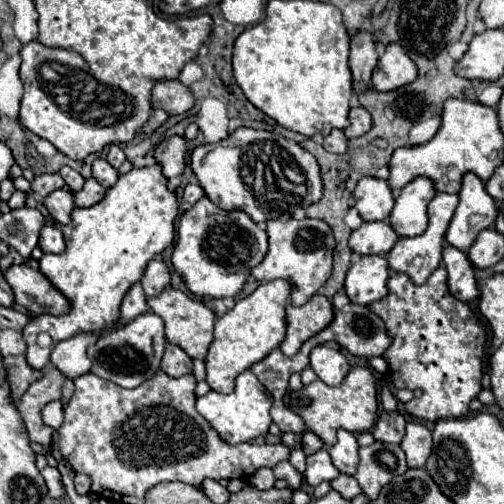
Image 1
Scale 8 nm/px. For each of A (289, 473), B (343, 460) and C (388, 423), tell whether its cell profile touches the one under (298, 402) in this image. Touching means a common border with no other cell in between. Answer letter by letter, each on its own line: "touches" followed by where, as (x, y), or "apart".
A: apart
B: touches (336, 433)
C: touches (374, 423)

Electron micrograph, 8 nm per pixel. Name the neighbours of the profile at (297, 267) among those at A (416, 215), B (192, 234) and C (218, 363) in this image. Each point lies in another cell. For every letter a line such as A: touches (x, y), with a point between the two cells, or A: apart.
A: apart
B: touches (264, 255)
C: touches (286, 280)

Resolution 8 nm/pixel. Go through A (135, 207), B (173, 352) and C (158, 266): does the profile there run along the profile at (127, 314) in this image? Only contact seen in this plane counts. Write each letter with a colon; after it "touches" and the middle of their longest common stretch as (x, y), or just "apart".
A: touches (124, 297)
B: apart
C: touches (143, 290)

